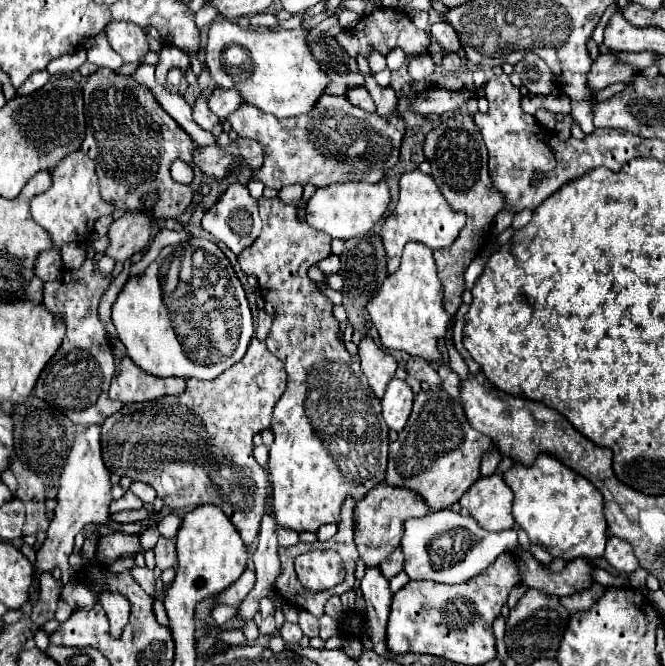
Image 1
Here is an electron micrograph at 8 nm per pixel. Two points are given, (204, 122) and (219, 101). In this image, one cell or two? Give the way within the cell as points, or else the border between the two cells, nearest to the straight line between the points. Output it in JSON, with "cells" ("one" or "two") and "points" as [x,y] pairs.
{"cells":"two","points":[[207,96],[208,108],[213,112],[213,115],[216,115],[218,116],[218,118],[221,118],[221,121]]}

